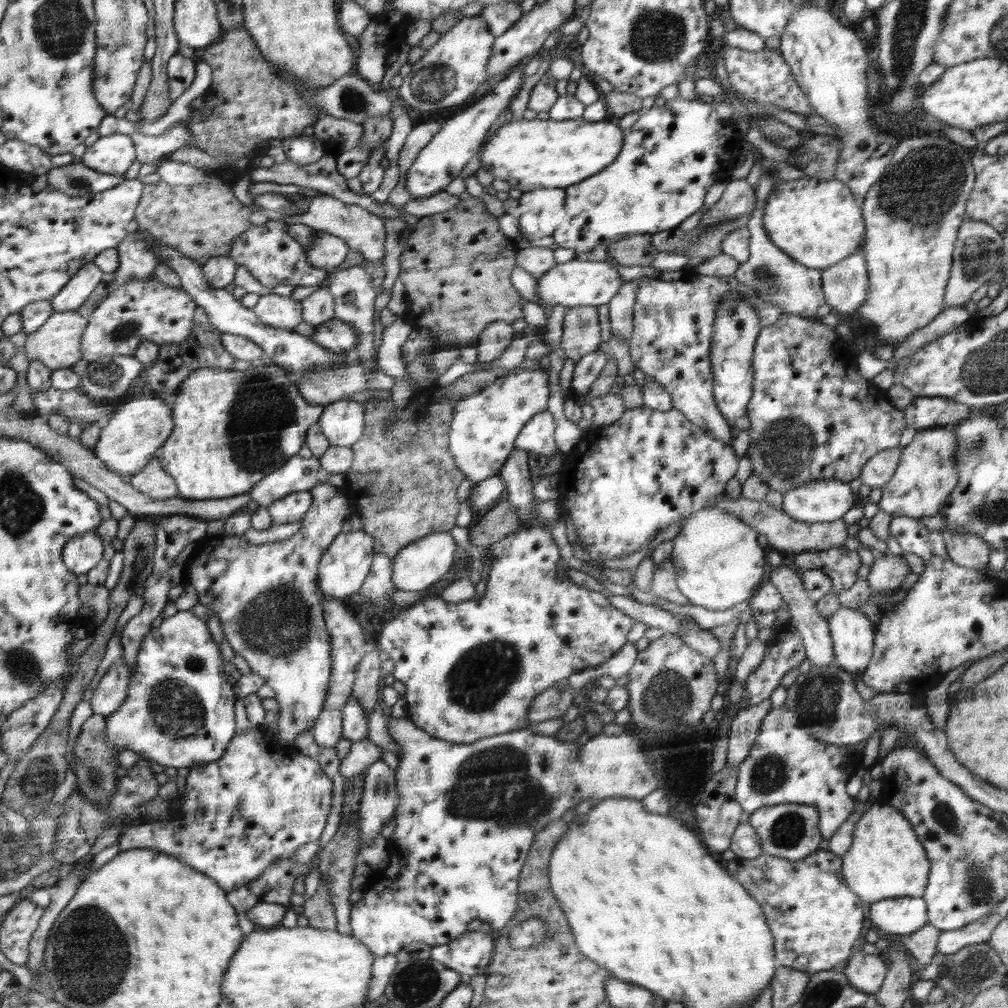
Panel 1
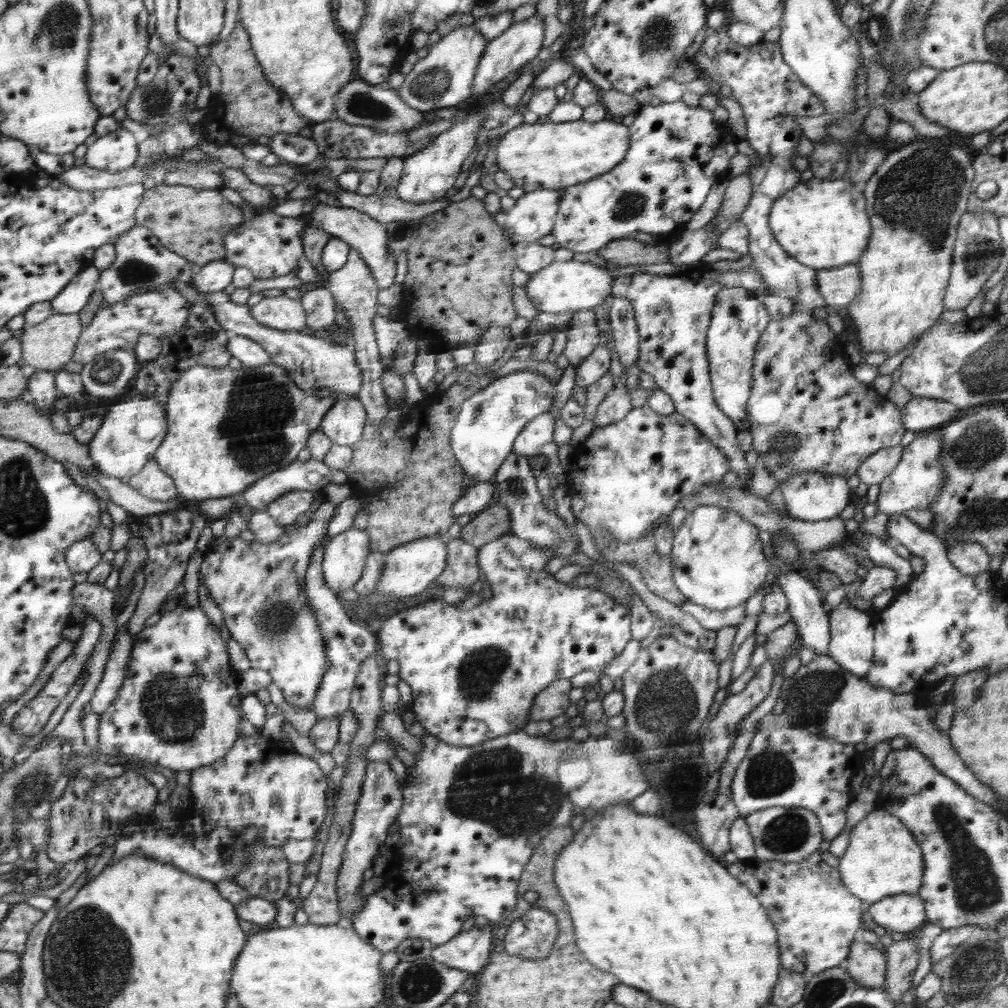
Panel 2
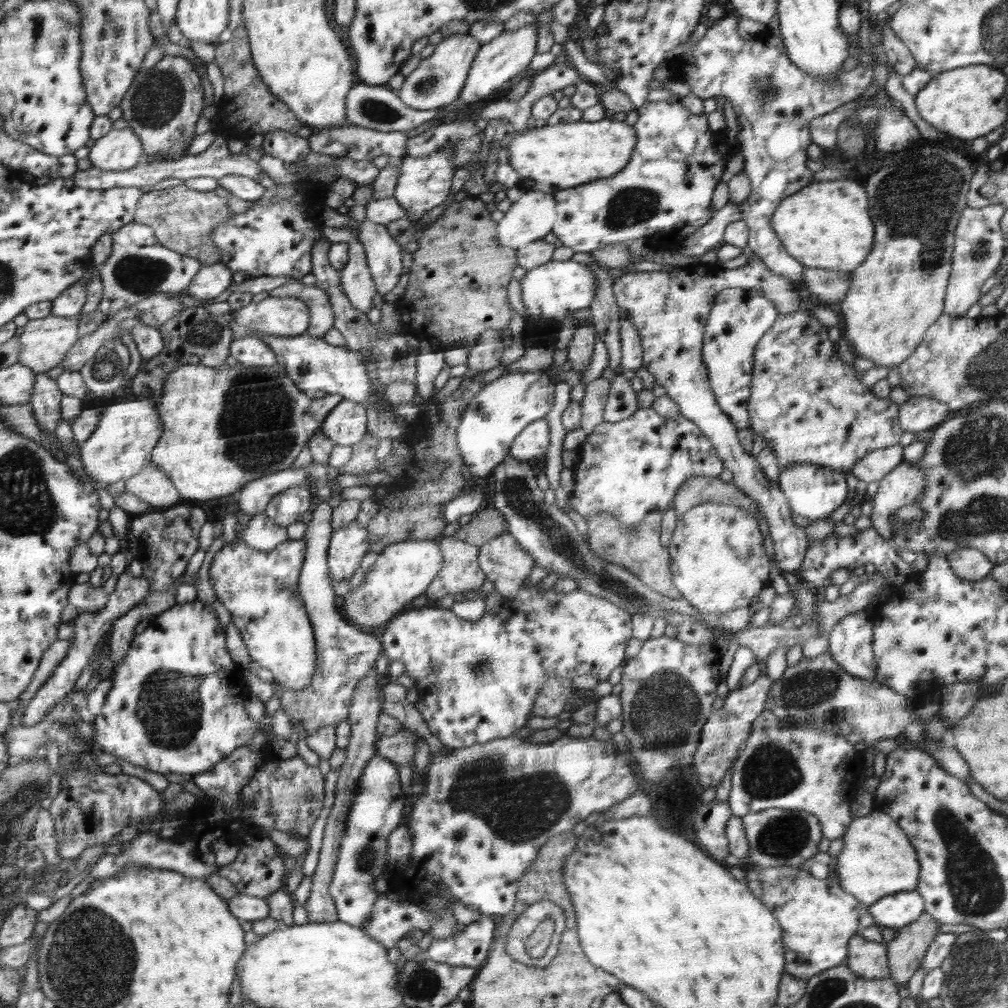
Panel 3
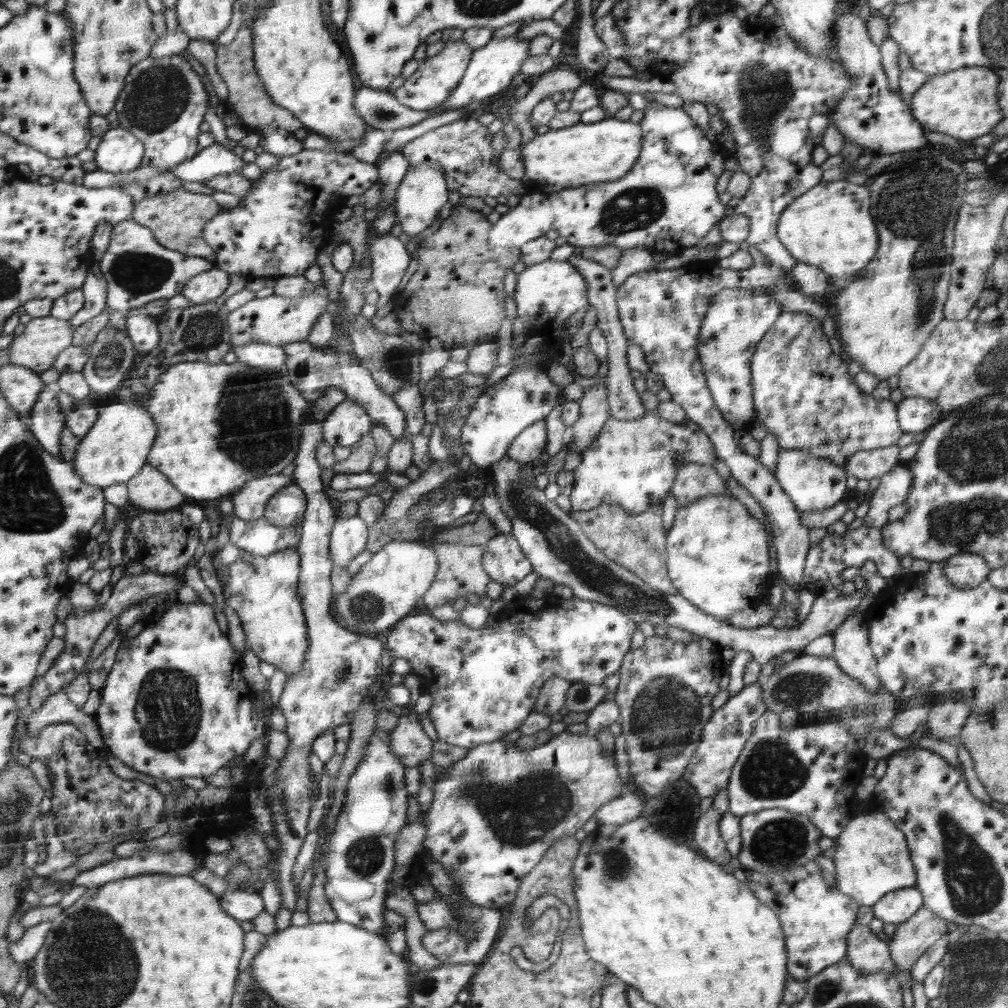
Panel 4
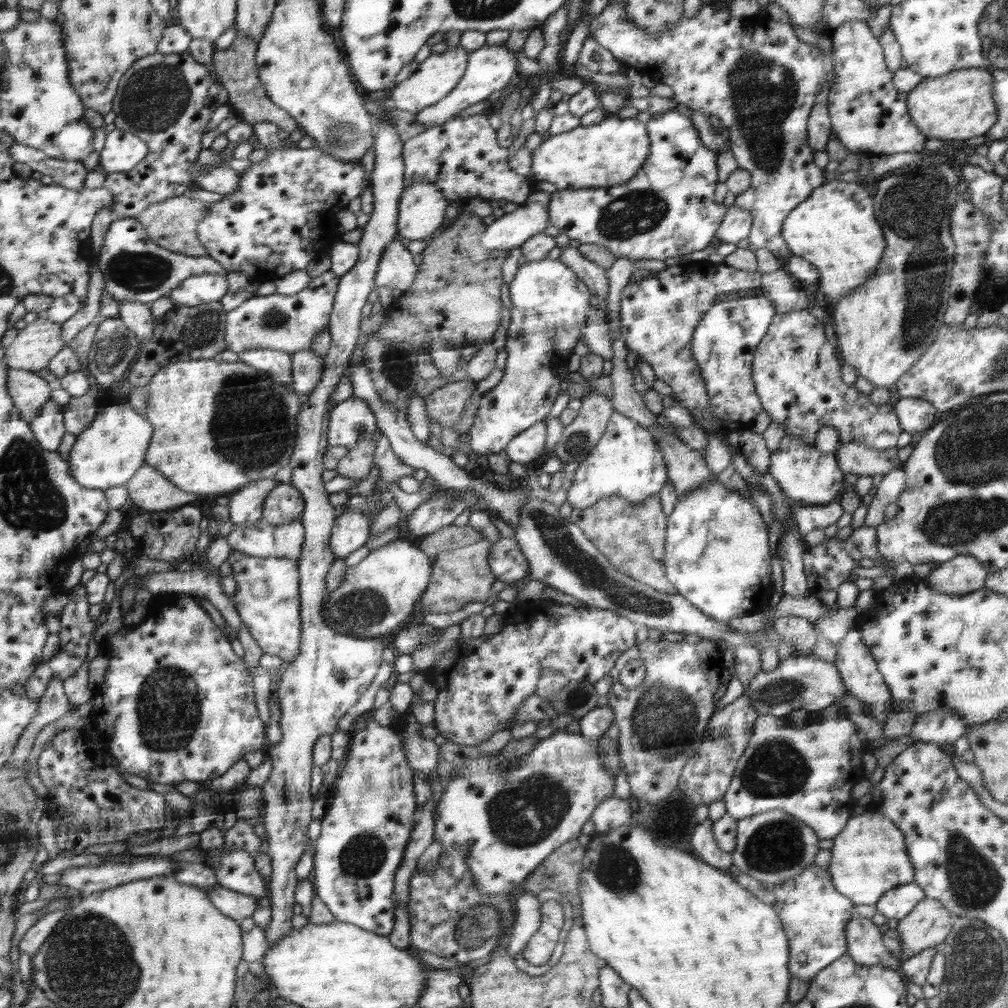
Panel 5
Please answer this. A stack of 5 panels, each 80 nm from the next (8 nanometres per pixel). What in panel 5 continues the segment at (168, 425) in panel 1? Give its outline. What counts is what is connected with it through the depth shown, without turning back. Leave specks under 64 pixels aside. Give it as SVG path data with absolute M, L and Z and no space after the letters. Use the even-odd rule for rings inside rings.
M103 403L96 419L77 436L69 455L70 472L78 482L86 488L106 490L111 486L125 485L133 476L145 466L145 456L152 443L154 428L145 416L136 412L129 404Z

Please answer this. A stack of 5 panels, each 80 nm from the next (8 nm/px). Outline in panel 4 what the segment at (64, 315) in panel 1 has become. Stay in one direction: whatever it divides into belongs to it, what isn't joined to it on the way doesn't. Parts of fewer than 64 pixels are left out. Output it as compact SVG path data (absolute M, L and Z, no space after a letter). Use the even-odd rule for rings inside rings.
M53 316L33 318L22 334L14 336L10 345L10 364L44 372L53 366L57 356L73 344L76 334L67 320Z

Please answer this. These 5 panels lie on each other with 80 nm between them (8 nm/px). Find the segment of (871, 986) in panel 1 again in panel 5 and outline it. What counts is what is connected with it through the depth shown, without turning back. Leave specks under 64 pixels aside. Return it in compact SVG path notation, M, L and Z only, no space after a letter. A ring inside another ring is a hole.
M856 912L846 924L847 954L858 964L866 966L885 966L892 970L900 970L894 957L883 944L879 926L872 919L861 917Z

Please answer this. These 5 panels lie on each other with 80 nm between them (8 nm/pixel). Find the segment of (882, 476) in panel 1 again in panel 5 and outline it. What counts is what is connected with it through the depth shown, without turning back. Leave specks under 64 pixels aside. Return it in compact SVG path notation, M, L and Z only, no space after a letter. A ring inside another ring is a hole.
M852 441L840 444L835 455L838 468L850 480L857 476L884 476L892 470L903 469L898 447L878 450Z

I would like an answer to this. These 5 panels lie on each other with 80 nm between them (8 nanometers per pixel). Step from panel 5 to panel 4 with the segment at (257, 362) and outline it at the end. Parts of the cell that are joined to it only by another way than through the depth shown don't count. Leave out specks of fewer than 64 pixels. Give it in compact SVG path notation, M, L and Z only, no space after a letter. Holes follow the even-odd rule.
M246 343L232 348L239 363L259 369L286 373L286 353L278 345L266 343Z

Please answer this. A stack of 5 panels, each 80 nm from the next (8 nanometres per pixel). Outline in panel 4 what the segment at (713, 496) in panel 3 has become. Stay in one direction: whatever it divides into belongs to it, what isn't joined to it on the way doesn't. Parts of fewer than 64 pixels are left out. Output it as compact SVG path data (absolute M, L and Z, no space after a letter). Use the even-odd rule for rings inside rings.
M694 462L684 465L676 463L676 466L678 471L670 493L679 507L688 506L711 494L732 495L726 488L725 480L712 467Z

